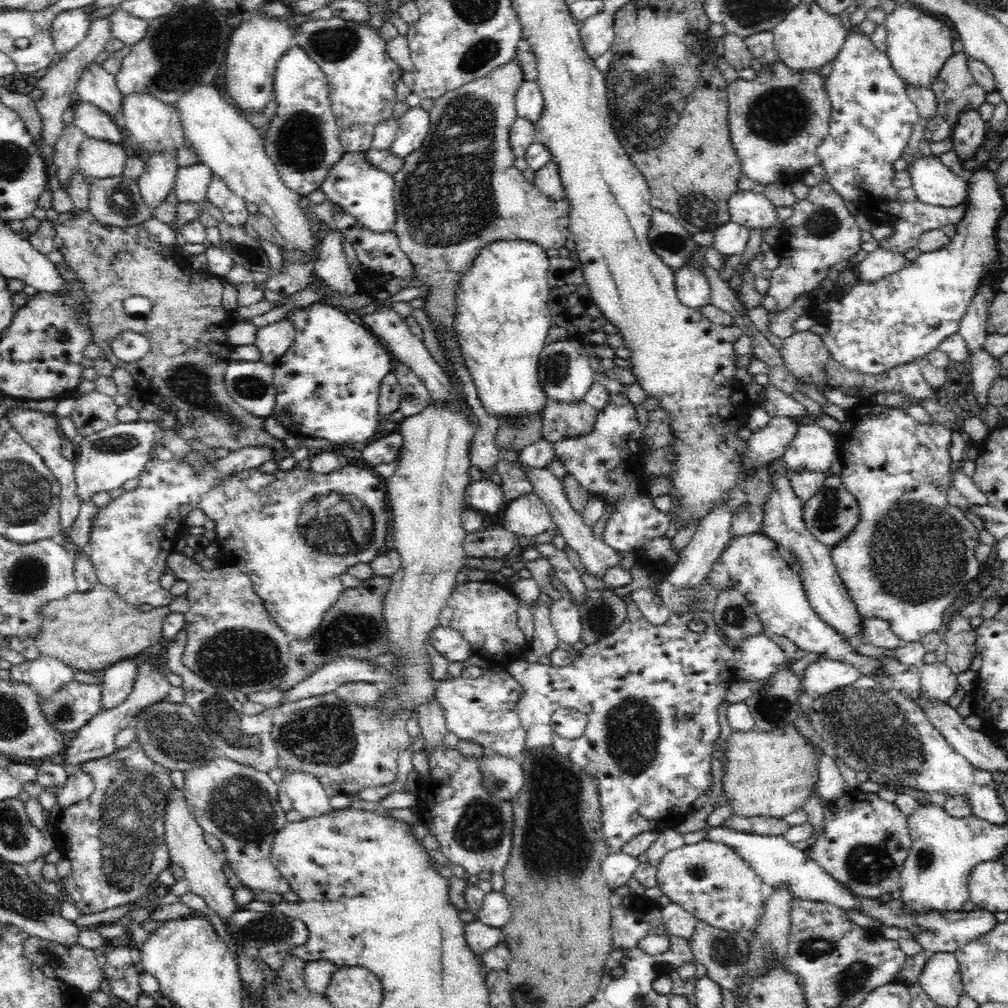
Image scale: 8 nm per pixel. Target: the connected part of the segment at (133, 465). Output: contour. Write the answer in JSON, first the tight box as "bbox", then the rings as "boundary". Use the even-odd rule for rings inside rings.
{"bbox":[74,421,158,504],"boundary":[[[148,421],[119,422],[102,429],[100,432],[84,437],[74,459],[76,495],[82,504],[91,501],[96,492],[108,492],[120,488],[126,480],[137,478],[140,471],[151,459],[150,450],[154,444],[154,434],[158,425]]]}

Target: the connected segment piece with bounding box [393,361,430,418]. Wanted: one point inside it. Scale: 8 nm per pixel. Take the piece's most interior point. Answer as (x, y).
(415, 396)

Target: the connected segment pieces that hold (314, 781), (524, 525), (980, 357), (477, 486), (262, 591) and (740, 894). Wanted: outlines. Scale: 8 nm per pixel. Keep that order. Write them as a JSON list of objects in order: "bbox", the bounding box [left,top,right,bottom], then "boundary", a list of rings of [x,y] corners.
[{"bbox":[277,772,334,818],"boundary":[[[290,772],[284,774],[277,784],[280,791],[286,793],[293,804],[293,812],[304,818],[322,816],[334,810],[330,806],[330,797],[321,782],[312,774]]]},{"bbox":[502,491,554,538],"boundary":[[[532,491],[508,502],[502,527],[512,534],[530,538],[554,527],[550,509]]]},{"bbox":[970,348,1000,407],"boundary":[[[980,348],[970,356],[972,392],[977,398],[978,407],[985,406],[988,390],[994,381],[1000,378],[1000,361]]]},{"bbox":[465,480,506,515],"boundary":[[[491,480],[472,481],[466,486],[465,501],[468,508],[495,515],[506,500],[503,487]]]},{"bbox":[198,465,390,641],"boundary":[[[346,465],[334,472],[323,475],[312,472],[310,469],[300,469],[297,466],[290,470],[278,468],[273,473],[264,473],[258,471],[257,468],[252,468],[250,470],[242,470],[242,472],[234,472],[228,478],[224,478],[218,486],[210,488],[202,496],[198,508],[204,511],[208,519],[216,522],[215,531],[217,536],[214,539],[213,545],[215,546],[214,552],[222,557],[221,565],[241,568],[251,578],[253,589],[261,598],[272,621],[282,631],[286,632],[286,635],[289,635],[292,640],[308,641],[321,628],[326,612],[346,589],[341,581],[341,576],[347,572],[347,568],[358,563],[369,564],[373,558],[378,556],[378,550],[384,546],[386,536],[388,536],[388,524],[390,524],[390,514],[388,514],[390,507],[386,504],[386,494],[388,492],[386,485],[386,479],[379,476],[368,466]]]},{"bbox":[656,841,765,933],"boundary":[[[708,841],[668,851],[656,866],[656,886],[688,914],[726,932],[749,933],[758,924],[765,905],[762,879],[752,866],[726,844]]]}]

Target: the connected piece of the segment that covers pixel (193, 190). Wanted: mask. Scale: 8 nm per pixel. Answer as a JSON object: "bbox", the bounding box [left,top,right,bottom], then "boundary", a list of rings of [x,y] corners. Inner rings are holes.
{"bbox":[172,163,212,203],"boundary":[[[201,163],[179,168],[172,200],[176,203],[200,203],[207,198],[207,188],[212,180],[212,170]]]}

